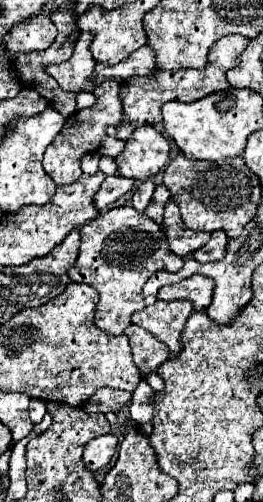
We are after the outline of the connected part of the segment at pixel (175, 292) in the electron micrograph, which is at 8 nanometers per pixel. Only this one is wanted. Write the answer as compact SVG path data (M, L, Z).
M192 275L192 277L184 279L182 283L174 283L174 285L160 289L158 299L160 301L186 299L198 311L198 309L208 309L210 301L212 301L212 289L214 289L214 281L210 281L208 277L202 277L202 275Z

